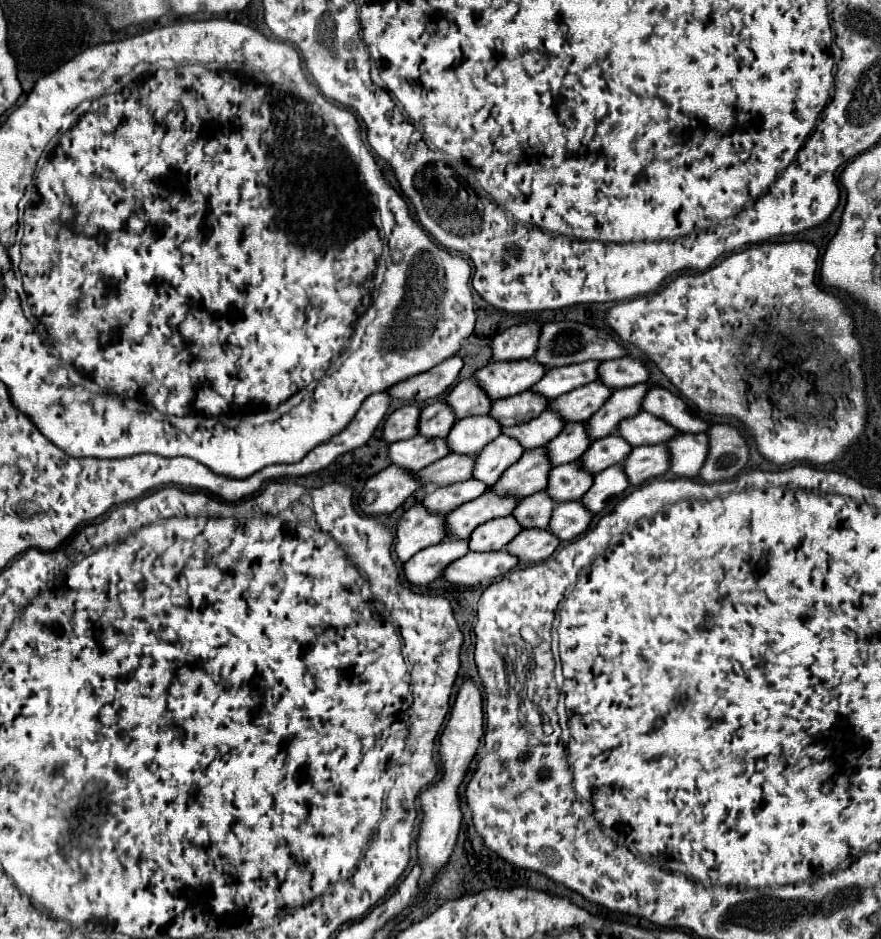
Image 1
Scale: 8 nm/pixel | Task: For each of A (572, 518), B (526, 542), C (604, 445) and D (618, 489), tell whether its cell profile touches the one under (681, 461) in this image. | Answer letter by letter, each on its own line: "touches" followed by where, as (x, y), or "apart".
A: apart
B: apart
C: apart
D: apart

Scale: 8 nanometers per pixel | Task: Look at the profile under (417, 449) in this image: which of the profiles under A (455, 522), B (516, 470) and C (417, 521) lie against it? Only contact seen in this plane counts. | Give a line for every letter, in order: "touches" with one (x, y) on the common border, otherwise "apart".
A: apart
B: apart
C: apart

